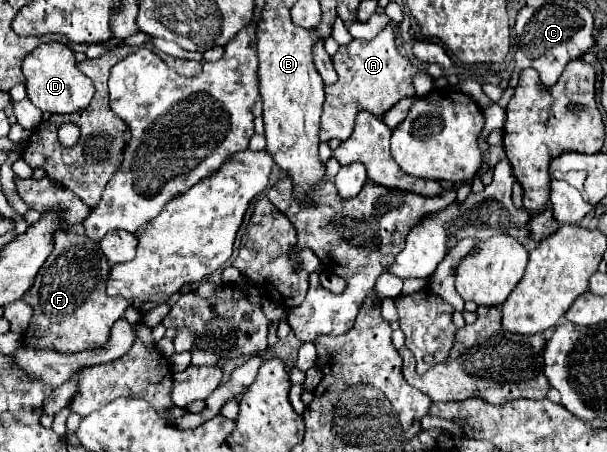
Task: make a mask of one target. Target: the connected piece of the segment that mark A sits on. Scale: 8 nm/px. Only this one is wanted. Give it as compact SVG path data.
M390 25L372 41L354 39L350 45L342 45L338 53L332 55L332 63L338 73L338 81L334 85L326 85L320 141L330 141L334 137L346 141L352 135L354 119L360 111L370 111L372 115L382 117L400 99L416 97L412 79L418 69L398 51L394 43L394 29Z

